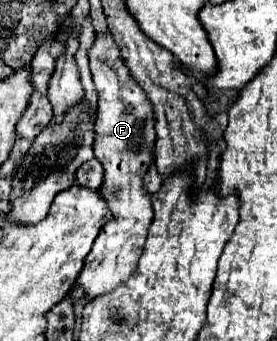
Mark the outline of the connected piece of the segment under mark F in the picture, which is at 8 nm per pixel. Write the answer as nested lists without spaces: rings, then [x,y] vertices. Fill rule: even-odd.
[[[110,31],[96,33],[88,57],[92,79],[100,93],[98,117],[94,125],[94,157],[104,167],[104,181],[98,193],[112,213],[112,219],[100,229],[92,251],[86,255],[84,269],[78,277],[80,289],[88,299],[92,299],[104,291],[112,291],[116,283],[128,279],[128,275],[136,269],[136,259],[144,247],[146,231],[154,217],[150,195],[144,189],[144,175],[148,173],[154,155],[156,119],[148,95],[130,75],[120,55],[120,47]]]

